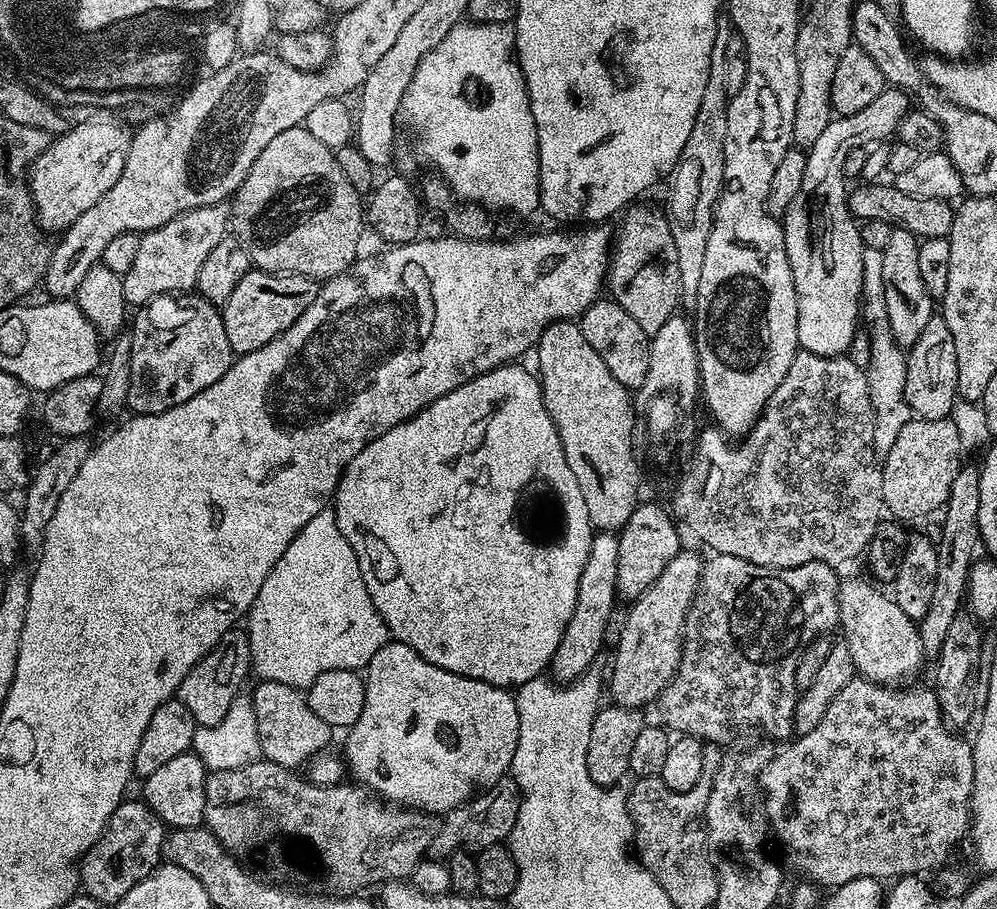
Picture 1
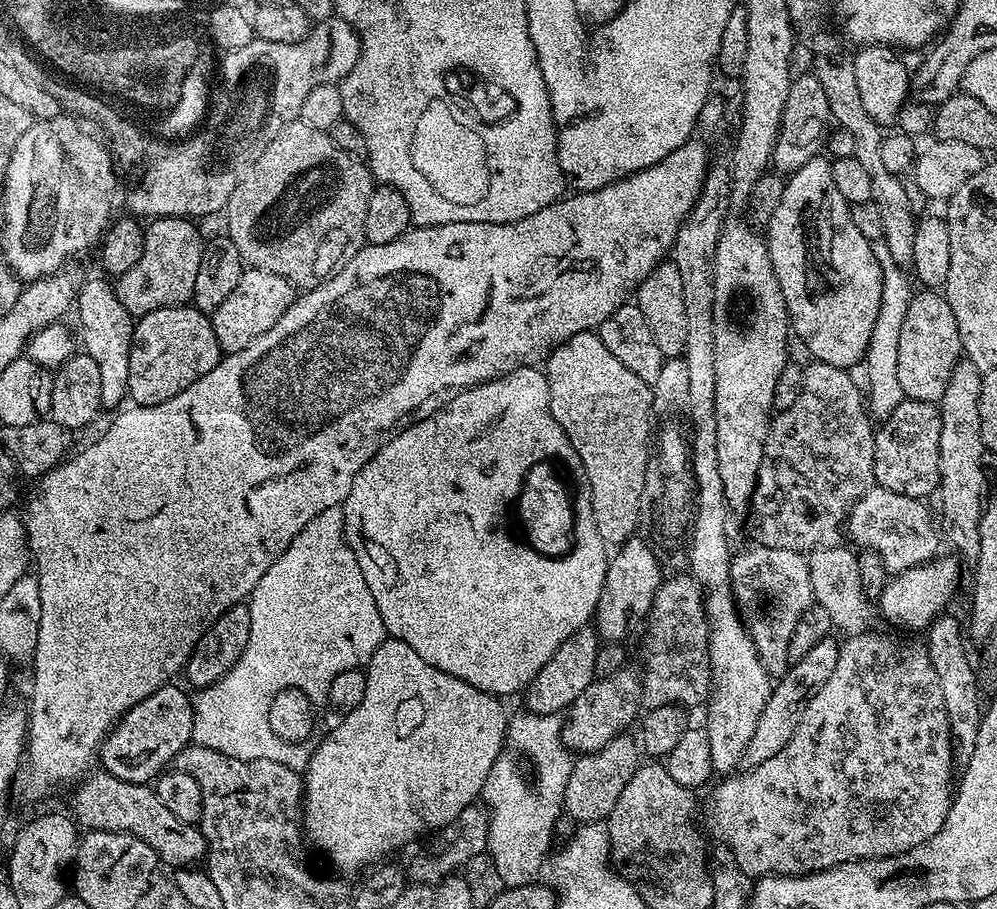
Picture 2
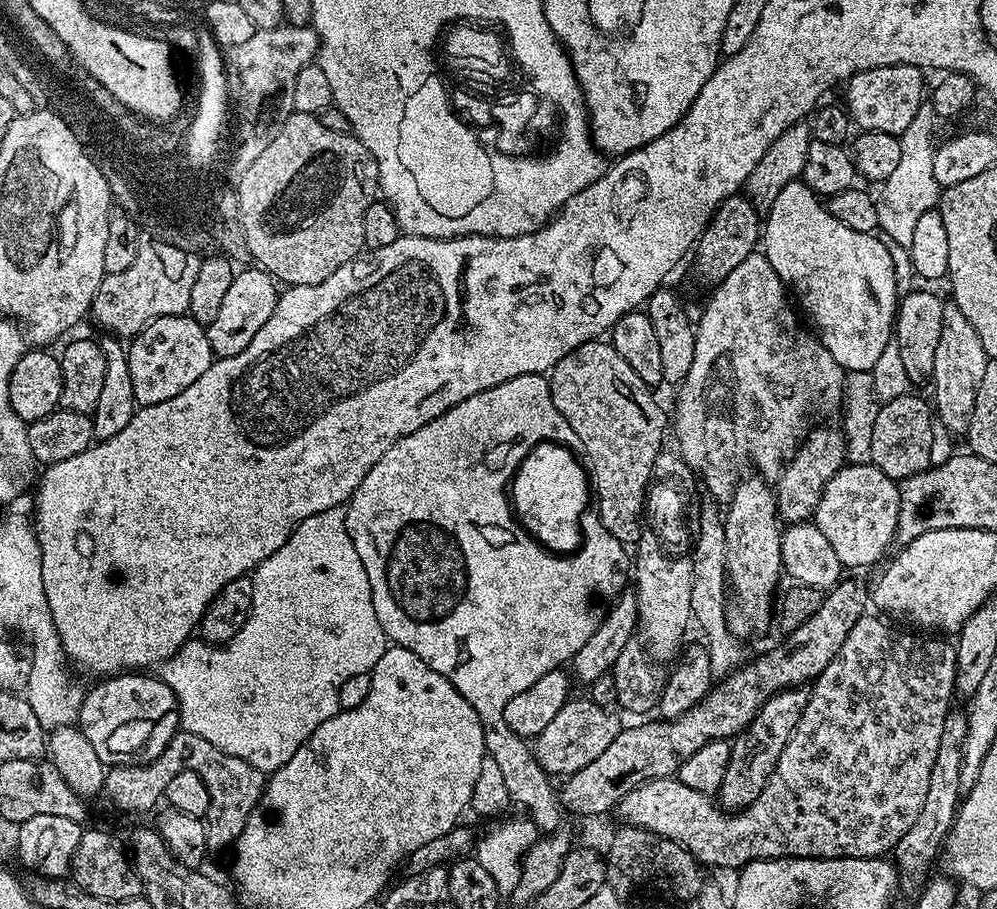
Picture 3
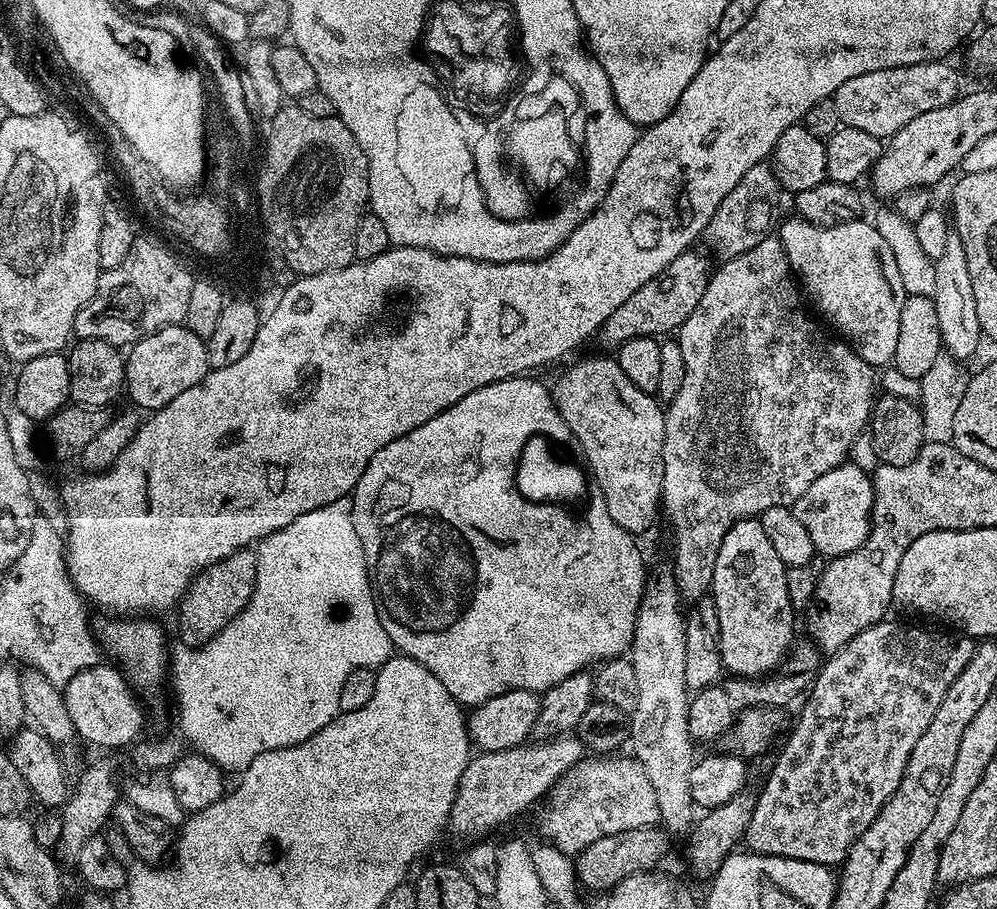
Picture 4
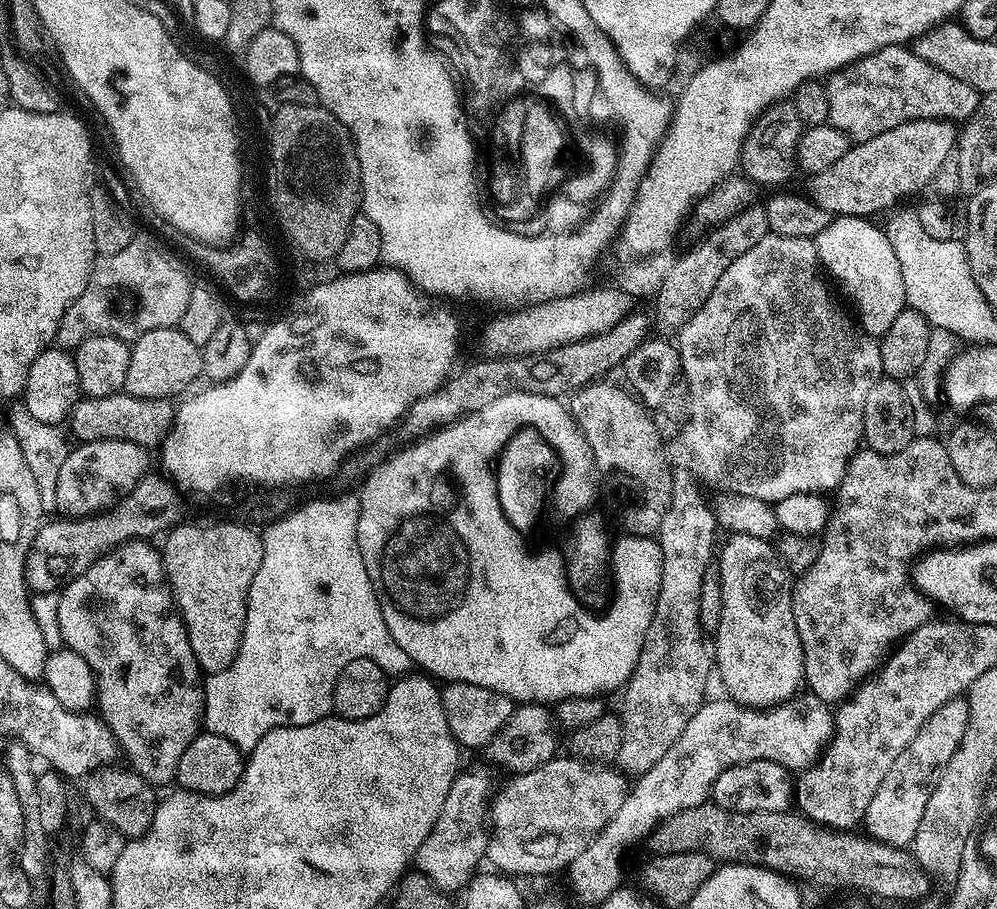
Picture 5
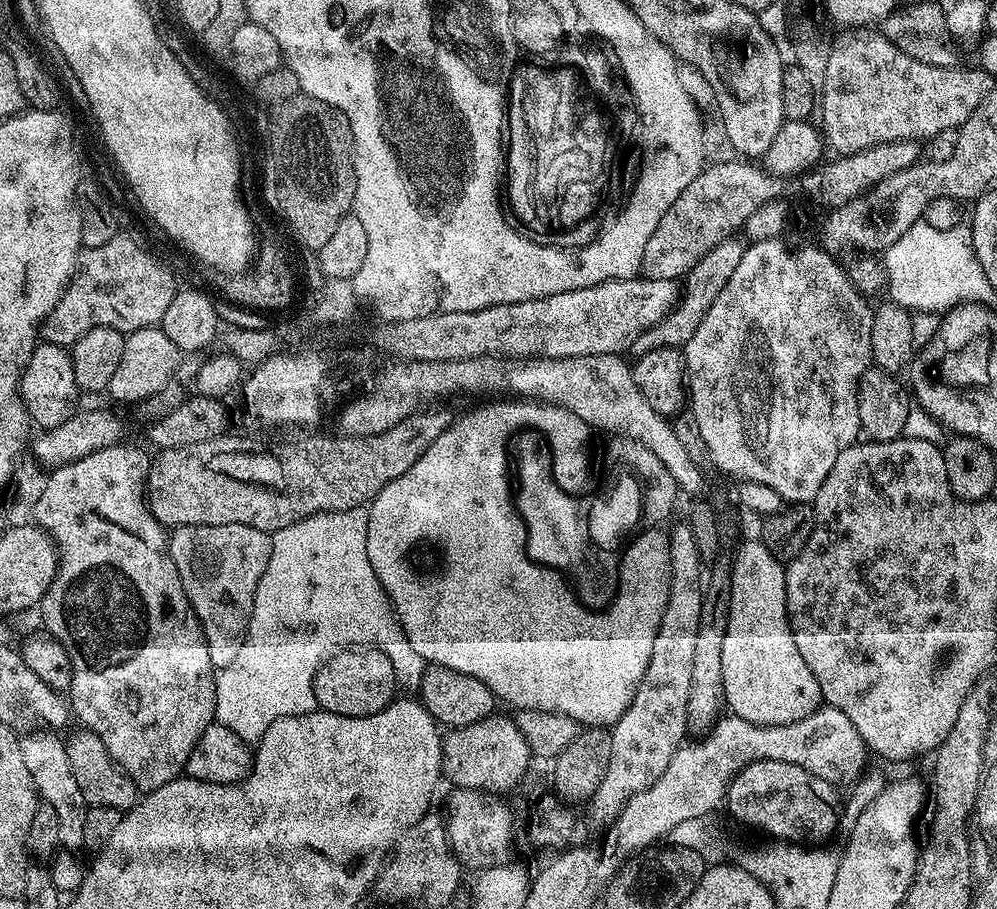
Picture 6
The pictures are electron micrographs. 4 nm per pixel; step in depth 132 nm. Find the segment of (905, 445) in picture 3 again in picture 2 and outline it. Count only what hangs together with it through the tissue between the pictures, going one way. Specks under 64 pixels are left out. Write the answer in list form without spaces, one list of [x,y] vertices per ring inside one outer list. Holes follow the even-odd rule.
[[[904,399],[875,429],[874,474],[876,484],[896,494],[909,495],[910,498],[928,498],[940,486],[939,439],[942,418],[940,409],[930,402]]]

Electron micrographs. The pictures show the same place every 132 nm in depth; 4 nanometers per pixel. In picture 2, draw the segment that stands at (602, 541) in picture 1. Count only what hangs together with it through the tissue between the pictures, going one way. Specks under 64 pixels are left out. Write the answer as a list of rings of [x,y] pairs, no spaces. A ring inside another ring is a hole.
[[[592,626],[579,628],[558,650],[554,650],[554,658],[538,670],[538,674],[530,681],[522,699],[525,700],[527,711],[534,713],[535,716],[555,716],[567,713],[572,707],[572,703],[590,686],[596,679],[594,674],[594,658],[598,658],[598,650],[601,641],[596,635],[596,629]]]

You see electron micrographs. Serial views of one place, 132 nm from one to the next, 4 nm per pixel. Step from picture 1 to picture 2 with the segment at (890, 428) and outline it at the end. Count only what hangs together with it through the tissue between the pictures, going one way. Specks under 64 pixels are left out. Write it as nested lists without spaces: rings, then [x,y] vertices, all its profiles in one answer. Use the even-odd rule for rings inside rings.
[[[884,239],[872,241],[872,253],[874,258],[878,258],[882,270],[882,302],[878,306],[878,322],[874,322],[874,334],[866,357],[870,366],[866,407],[873,421],[882,422],[890,418],[890,414],[894,414],[905,399],[902,385],[898,383],[898,333],[902,330],[902,318],[906,318],[906,306],[913,298],[914,287],[909,273],[901,264],[894,262],[894,254],[890,254],[890,246],[886,246]]]

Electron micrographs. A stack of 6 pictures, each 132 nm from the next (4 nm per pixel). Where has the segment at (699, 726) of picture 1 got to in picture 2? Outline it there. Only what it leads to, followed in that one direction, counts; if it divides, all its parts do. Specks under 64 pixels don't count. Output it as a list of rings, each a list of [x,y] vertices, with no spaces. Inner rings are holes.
[[[752,546],[749,552],[737,551],[730,566],[732,594],[740,609],[740,618],[766,666],[768,675],[779,678],[788,671],[790,638],[798,626],[798,618],[814,603],[810,584],[808,556],[794,550],[778,550]],[[672,574],[663,581],[652,603],[644,632],[644,672],[642,668],[642,700],[649,709],[681,705],[693,710],[707,705],[712,690],[712,667],[708,657],[708,616],[704,613],[704,593],[691,575]]]

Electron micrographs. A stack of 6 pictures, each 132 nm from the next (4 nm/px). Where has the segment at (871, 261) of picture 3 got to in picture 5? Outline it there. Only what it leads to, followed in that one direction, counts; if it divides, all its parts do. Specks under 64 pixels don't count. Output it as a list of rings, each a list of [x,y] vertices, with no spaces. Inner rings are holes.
[[[837,216],[826,230],[822,230],[822,234],[814,238],[814,243],[823,271],[829,277],[832,275],[840,283],[841,290],[852,299],[859,327],[868,335],[879,338],[890,330],[894,318],[898,318],[900,311],[906,307],[906,301],[900,275],[876,276],[878,228],[872,224],[875,223],[871,219],[862,216]]]

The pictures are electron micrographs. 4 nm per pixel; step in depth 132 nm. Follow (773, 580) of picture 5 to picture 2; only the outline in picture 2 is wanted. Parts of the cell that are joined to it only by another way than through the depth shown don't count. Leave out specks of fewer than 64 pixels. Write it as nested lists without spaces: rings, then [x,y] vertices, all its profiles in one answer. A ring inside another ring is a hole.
[[[729,223],[718,238],[718,246],[714,254],[714,266],[712,277],[714,278],[714,378],[716,379],[716,417],[718,418],[718,475],[722,478],[722,490],[726,494],[726,502],[733,513],[749,511],[752,503],[752,495],[756,490],[756,483],[762,466],[762,450],[766,446],[766,434],[772,424],[774,405],[776,403],[776,387],[782,378],[785,368],[789,367],[788,360],[788,336],[790,340],[790,321],[788,319],[788,307],[782,298],[782,290],[778,286],[778,278],[774,274],[774,266],[770,262],[768,253],[768,241],[760,236],[755,227],[744,224]]]

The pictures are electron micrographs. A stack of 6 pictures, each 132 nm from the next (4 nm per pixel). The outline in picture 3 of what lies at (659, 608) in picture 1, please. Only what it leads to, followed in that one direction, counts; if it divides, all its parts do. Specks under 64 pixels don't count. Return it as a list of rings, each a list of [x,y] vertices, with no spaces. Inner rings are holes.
[[[591,698],[569,699],[550,721],[550,726],[546,726],[546,730],[535,737],[534,755],[542,770],[552,778],[567,778],[582,770],[582,766],[590,766],[590,762],[594,762],[598,754],[603,754],[606,746],[610,746],[610,742],[614,742],[620,732],[622,721],[614,713],[615,711],[598,706]]]

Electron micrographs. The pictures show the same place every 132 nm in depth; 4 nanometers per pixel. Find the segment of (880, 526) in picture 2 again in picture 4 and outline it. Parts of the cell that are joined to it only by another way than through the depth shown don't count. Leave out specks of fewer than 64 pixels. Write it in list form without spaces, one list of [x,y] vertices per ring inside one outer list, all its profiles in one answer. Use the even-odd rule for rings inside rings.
[[[851,462],[839,464],[834,470],[827,471],[822,477],[810,484],[810,488],[801,498],[795,500],[791,510],[798,522],[806,528],[811,542],[814,544],[817,553],[823,554],[826,558],[844,556],[852,553],[865,541],[871,528],[871,517],[873,508],[873,484],[871,475],[856,467]]]

